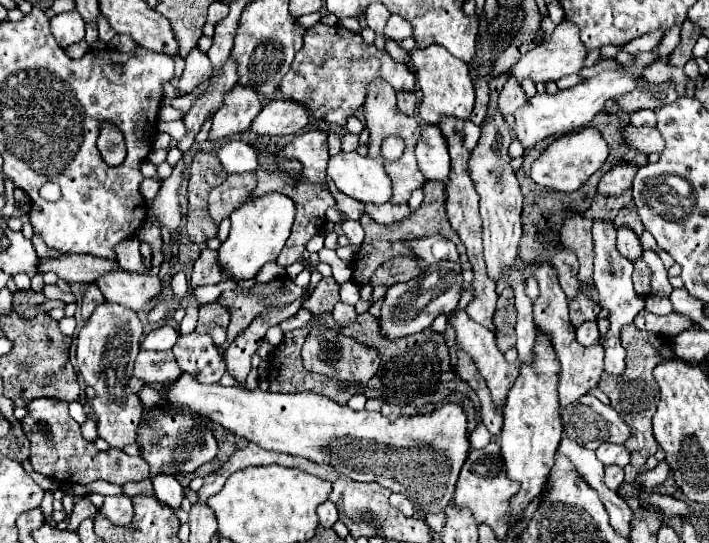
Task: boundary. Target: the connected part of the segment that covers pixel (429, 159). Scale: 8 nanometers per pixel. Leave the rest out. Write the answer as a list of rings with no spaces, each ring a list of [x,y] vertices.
[[[424,125],[422,137],[418,139],[416,145],[416,159],[426,179],[448,183],[450,155],[448,155],[446,139],[436,125]]]

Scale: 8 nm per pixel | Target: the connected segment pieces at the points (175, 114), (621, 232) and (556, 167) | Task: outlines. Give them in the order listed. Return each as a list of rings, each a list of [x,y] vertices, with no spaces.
[[[160,106],[158,121],[171,122],[182,119],[184,114],[171,106]]]
[[[628,227],[618,229],[618,251],[628,259],[636,261],[642,257],[642,245],[640,245],[640,235],[632,233]]]
[[[584,129],[578,133],[564,135],[560,139],[552,141],[546,147],[546,151],[536,159],[538,163],[534,167],[536,169],[534,175],[540,179],[536,183],[544,185],[544,187],[552,187],[556,191],[576,191],[590,179],[592,173],[596,173],[602,167],[606,157],[608,157],[608,145],[602,139],[600,131]]]

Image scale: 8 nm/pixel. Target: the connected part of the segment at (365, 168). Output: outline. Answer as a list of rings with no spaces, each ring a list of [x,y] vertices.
[[[356,151],[352,153],[338,153],[336,157],[330,159],[328,163],[328,177],[334,179],[336,187],[346,193],[352,199],[358,199],[362,203],[388,203],[392,199],[392,181],[384,171],[384,161],[382,159],[372,159],[372,157],[362,157]]]

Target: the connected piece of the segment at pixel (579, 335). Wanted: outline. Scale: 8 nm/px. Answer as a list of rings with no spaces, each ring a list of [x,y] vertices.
[[[596,321],[582,323],[582,325],[576,329],[576,339],[578,339],[578,343],[584,345],[584,347],[598,345],[598,343],[600,343],[600,331],[598,331]]]

